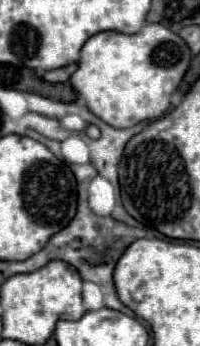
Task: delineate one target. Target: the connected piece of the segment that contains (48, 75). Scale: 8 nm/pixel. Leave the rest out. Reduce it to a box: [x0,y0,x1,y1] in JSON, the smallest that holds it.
[42,64,78,82]

